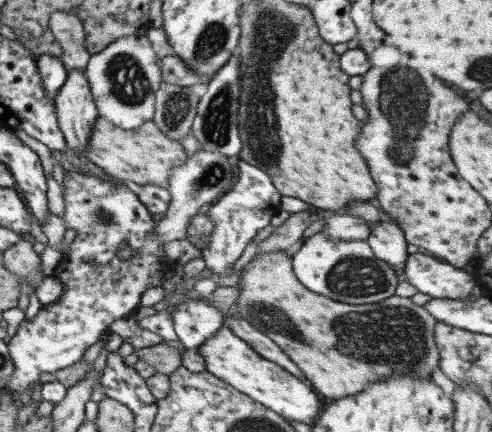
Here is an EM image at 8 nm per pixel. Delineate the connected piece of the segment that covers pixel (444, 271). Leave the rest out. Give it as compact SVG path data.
M423 251L409 254L403 265L404 280L412 284L417 292L428 294L432 298L474 299L470 297L470 292L475 286L475 280L464 269L456 268L444 260L439 260L436 256Z

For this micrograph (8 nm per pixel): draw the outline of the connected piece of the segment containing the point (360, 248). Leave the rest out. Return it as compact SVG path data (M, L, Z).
M316 233L301 242L292 256L294 274L308 290L348 304L372 304L395 295L402 282L391 264L376 258L365 240L333 241Z

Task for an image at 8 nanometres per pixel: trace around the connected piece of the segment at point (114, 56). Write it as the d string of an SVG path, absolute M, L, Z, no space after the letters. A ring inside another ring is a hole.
M145 33L124 36L104 51L92 55L86 65L85 76L90 82L99 116L124 130L132 130L152 121L156 91L162 83L159 60Z

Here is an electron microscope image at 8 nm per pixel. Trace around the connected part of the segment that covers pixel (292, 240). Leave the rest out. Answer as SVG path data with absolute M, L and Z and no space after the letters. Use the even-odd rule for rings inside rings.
M309 206L306 210L290 214L288 220L276 227L267 239L258 244L256 255L278 249L287 250L294 246L297 247L304 230L317 219L315 211L316 208Z

